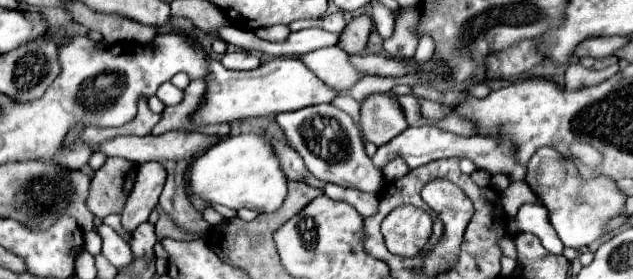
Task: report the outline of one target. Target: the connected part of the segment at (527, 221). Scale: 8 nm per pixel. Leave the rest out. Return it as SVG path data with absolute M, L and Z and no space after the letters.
M522 205L520 207L518 215L506 225L508 235L516 235L518 231L534 233L550 253L562 255L564 245L558 239L556 231L552 229L552 223L548 221L548 211L542 205Z

